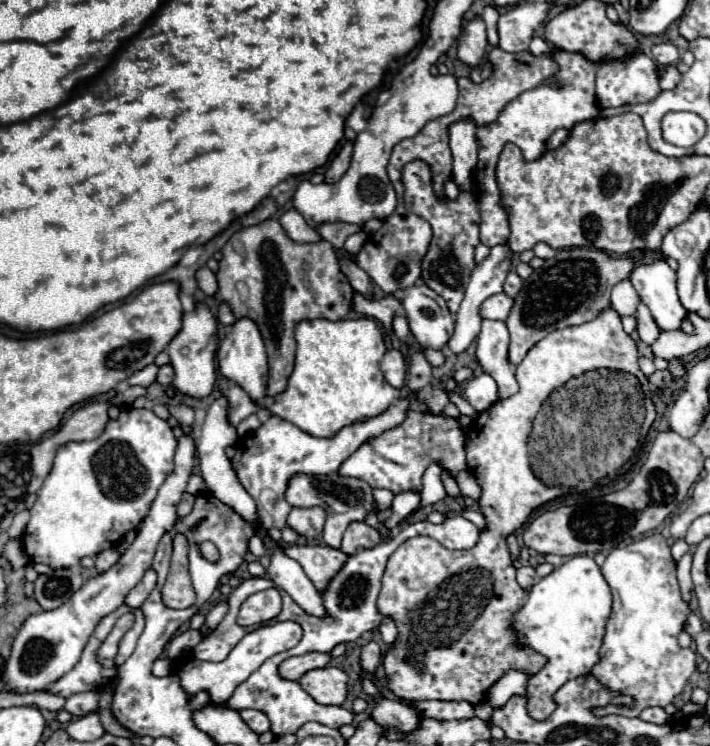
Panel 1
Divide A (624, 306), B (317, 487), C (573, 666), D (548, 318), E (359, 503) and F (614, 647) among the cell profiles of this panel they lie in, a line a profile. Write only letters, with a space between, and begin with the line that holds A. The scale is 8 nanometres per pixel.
A
B E
C
D
F

